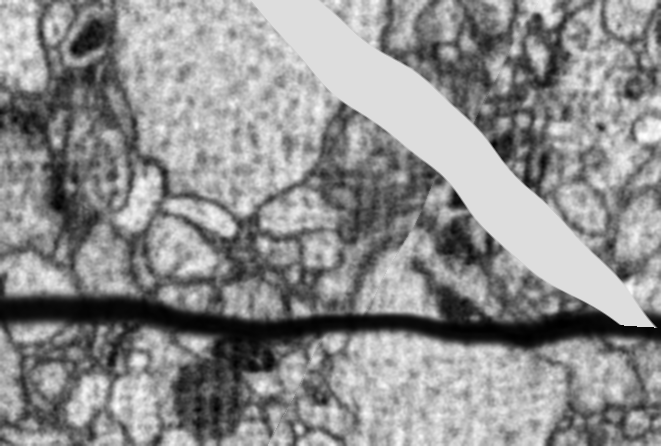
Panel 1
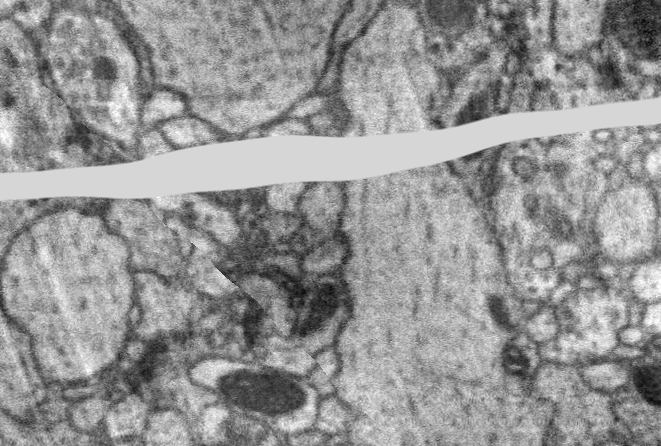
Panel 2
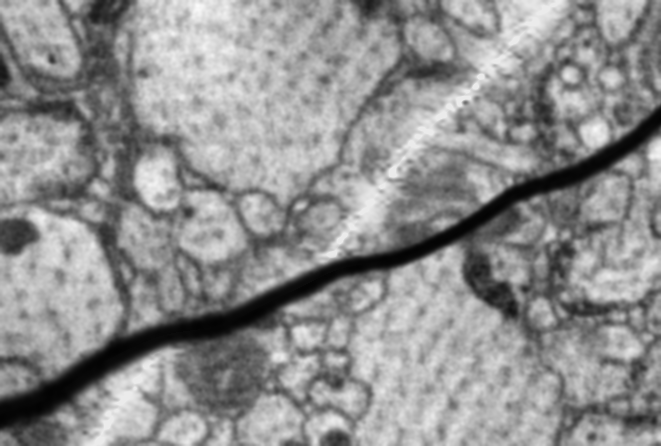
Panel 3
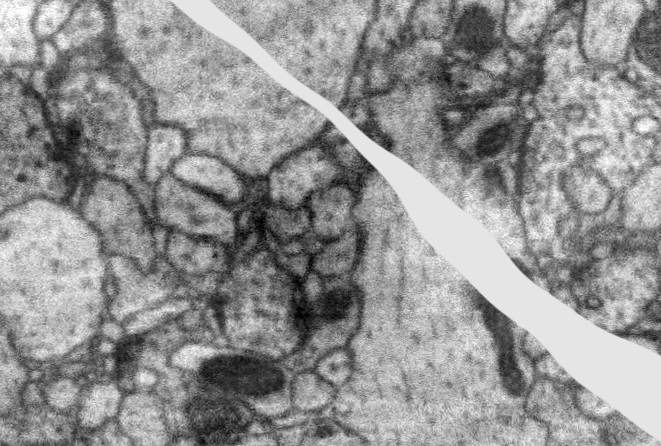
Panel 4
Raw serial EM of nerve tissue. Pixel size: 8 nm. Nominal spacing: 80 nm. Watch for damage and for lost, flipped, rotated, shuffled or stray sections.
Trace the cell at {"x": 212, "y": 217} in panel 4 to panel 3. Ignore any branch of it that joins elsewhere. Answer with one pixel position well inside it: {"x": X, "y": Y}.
{"x": 209, "y": 232}

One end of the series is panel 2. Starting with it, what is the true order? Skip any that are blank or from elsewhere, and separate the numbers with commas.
2, 4, 1, 3

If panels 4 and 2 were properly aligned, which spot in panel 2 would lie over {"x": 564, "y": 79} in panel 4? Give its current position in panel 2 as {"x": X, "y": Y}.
{"x": 537, "y": 56}

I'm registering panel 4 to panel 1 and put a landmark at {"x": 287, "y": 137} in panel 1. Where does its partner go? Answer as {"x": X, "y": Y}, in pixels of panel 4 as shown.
{"x": 315, "y": 81}

